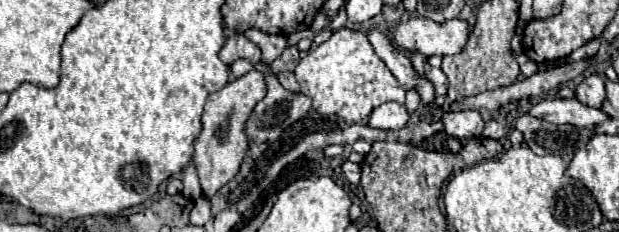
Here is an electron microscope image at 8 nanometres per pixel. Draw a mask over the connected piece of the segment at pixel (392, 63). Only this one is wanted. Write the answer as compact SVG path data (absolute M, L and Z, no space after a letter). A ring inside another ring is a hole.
M370 28L368 42L372 44L378 58L386 64L386 68L394 74L394 78L402 84L404 90L418 90L418 94L426 106L434 104L432 82L414 70L410 58L402 50L396 50L396 46L392 46L392 40L384 32L380 32L378 28Z

